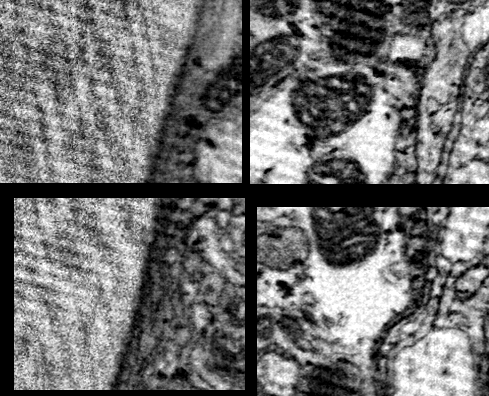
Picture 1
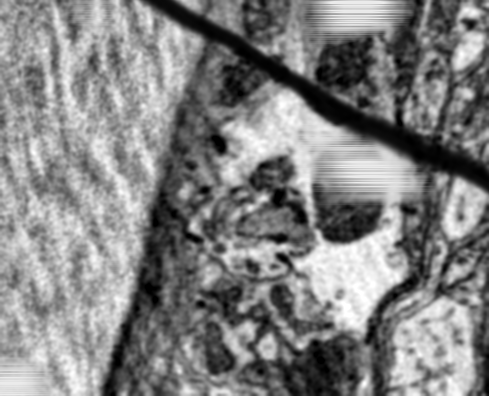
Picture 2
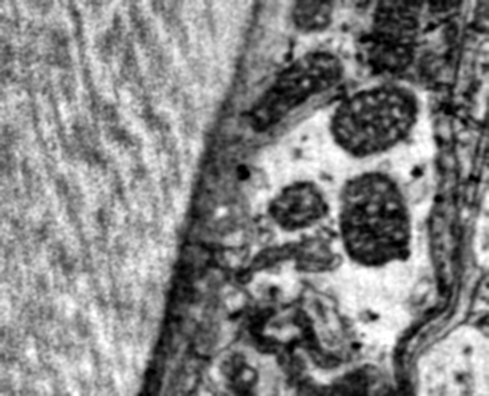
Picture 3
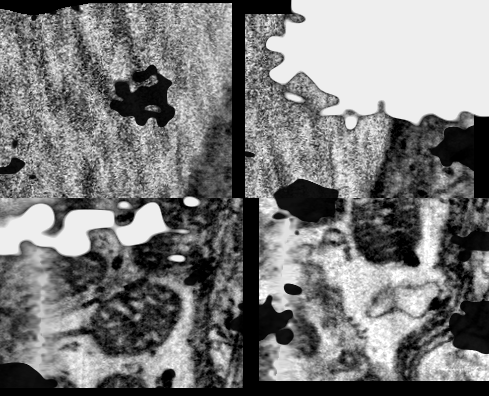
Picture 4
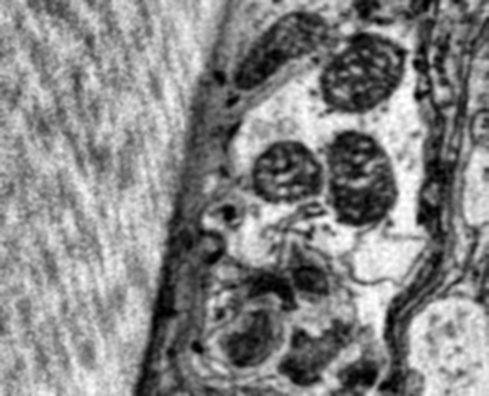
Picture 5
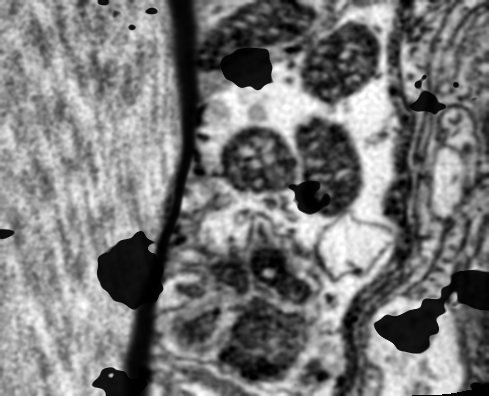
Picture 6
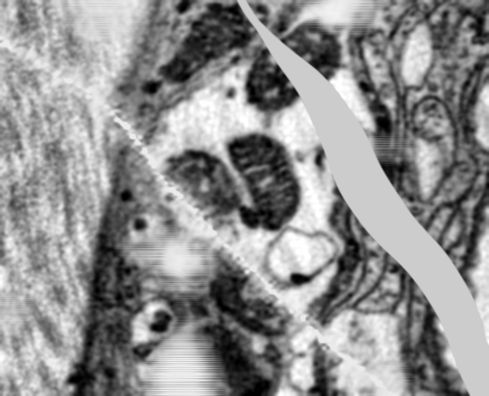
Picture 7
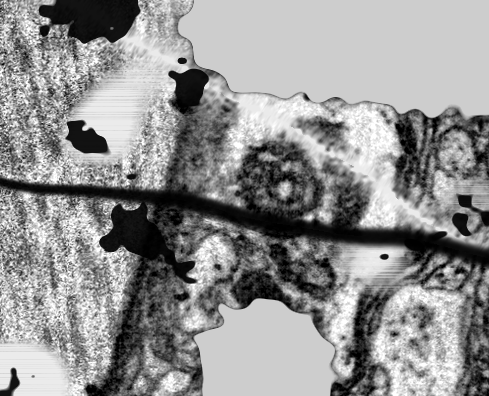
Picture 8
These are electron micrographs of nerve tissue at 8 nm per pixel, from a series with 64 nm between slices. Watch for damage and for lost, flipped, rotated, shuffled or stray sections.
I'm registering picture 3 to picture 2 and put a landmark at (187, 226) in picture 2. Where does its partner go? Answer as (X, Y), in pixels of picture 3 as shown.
(211, 256)

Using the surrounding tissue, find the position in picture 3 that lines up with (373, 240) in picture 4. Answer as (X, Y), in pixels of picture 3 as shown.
(364, 238)

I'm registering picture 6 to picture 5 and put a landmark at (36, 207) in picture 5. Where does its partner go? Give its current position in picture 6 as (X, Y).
(36, 187)

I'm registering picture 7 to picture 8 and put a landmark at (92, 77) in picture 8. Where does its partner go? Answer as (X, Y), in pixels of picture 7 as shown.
(29, 106)

